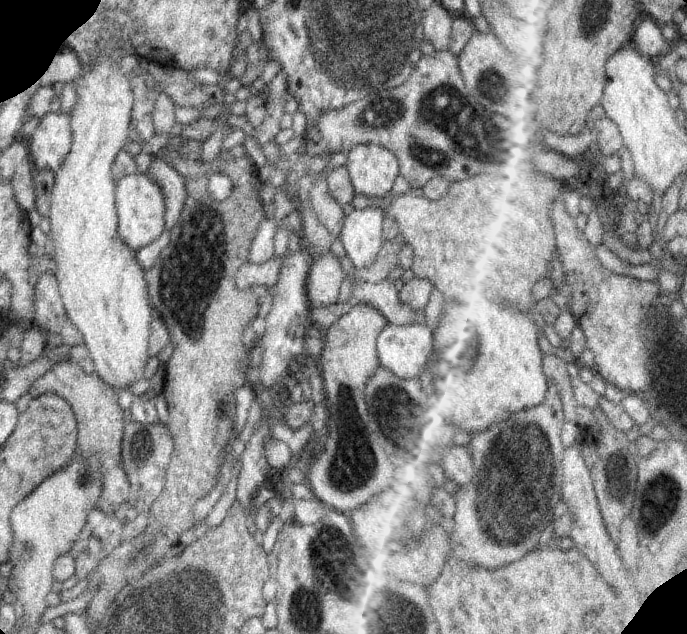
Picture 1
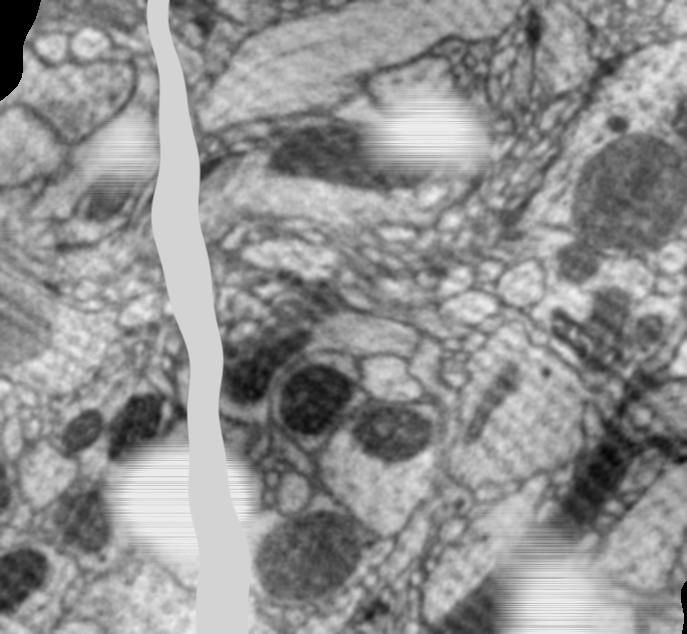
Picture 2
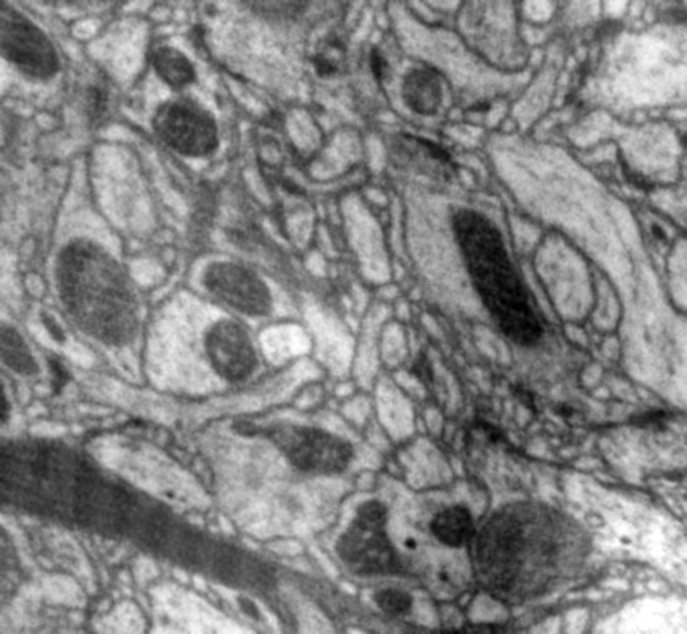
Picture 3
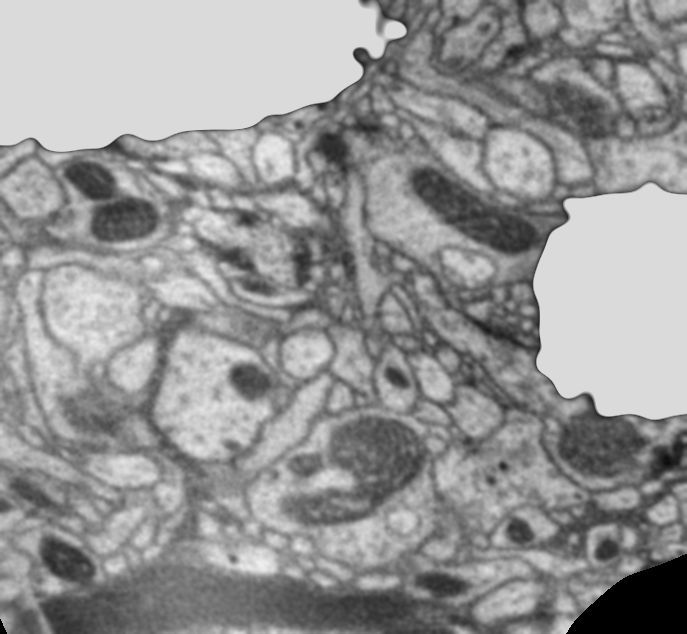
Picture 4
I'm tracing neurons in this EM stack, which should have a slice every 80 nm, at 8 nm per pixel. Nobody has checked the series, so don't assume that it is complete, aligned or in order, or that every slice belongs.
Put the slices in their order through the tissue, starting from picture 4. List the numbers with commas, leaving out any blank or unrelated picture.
4, 3, 2, 1

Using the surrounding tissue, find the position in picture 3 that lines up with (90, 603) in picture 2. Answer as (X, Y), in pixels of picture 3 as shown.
(19, 126)

